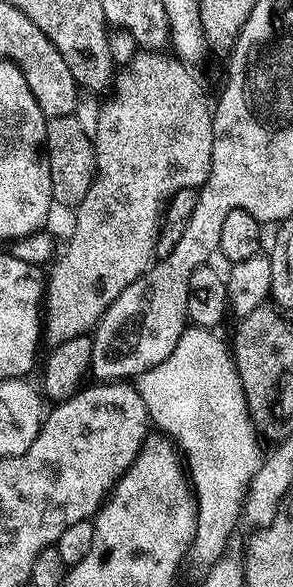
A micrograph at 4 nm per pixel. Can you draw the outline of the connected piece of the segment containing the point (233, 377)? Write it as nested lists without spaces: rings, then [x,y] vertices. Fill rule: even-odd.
[[[188,325],[165,361],[145,371],[137,378],[136,386],[149,413],[151,424],[175,441],[181,451],[191,488],[198,505],[197,527],[188,552],[188,561],[200,571],[207,571],[226,552],[232,531],[242,517],[246,490],[264,460],[260,439],[247,413],[246,394],[231,352],[214,335],[213,330]]]

